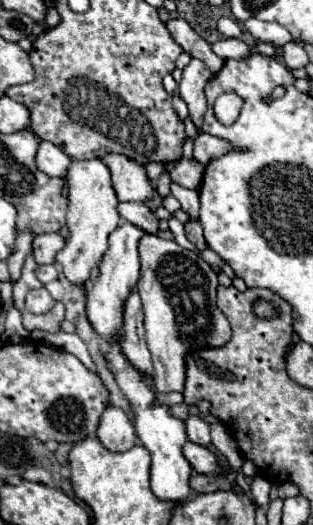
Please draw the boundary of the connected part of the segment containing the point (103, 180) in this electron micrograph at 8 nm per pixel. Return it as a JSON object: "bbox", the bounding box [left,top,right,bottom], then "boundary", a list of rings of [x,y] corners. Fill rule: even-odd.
{"bbox":[56,158,120,284],"boundary":[[[100,158],[92,160],[74,160],[68,168],[68,230],[70,236],[66,240],[66,248],[58,252],[56,262],[62,266],[62,272],[68,280],[74,280],[74,284],[82,284],[82,280],[90,280],[90,274],[94,268],[98,268],[98,260],[102,258],[102,252],[108,248],[108,236],[118,226],[120,214],[116,210],[118,198],[110,180],[110,170]]]}

